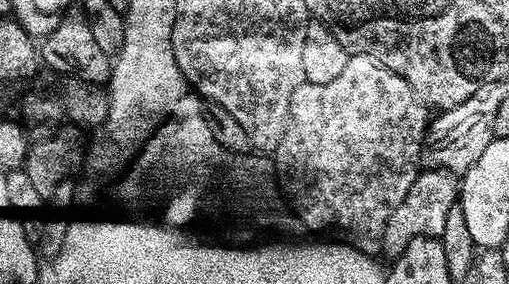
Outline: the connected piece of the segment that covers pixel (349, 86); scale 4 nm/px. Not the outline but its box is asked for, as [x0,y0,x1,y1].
[274,53,430,238]

